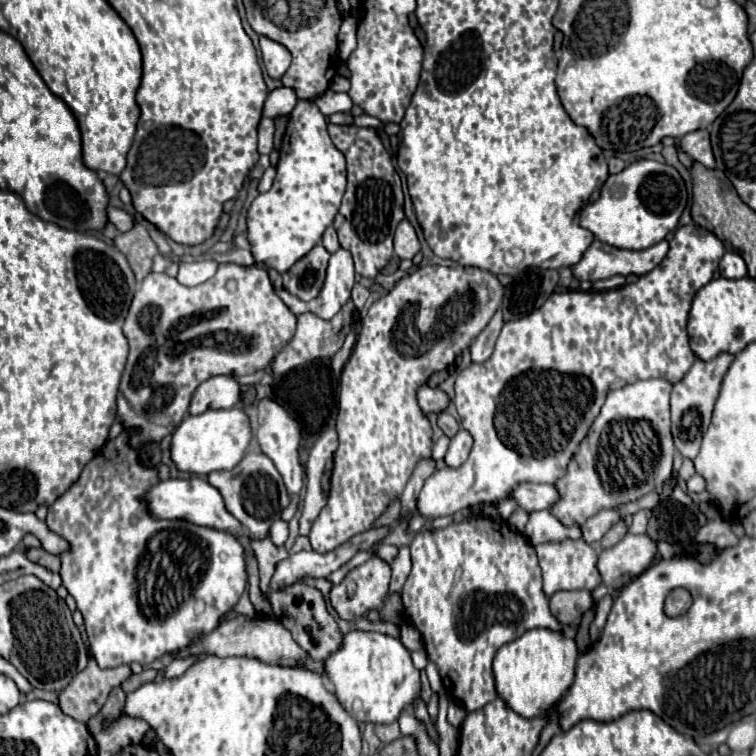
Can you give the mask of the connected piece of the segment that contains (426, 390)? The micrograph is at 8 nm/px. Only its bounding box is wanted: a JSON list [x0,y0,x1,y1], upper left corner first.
[418,386,450,414]

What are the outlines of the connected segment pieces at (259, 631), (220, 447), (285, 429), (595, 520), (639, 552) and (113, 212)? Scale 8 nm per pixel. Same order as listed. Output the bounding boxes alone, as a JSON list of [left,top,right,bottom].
[[172,616,326,674],[172,406,252,474],[256,398,304,494],[580,510,620,544],[598,534,656,592],[106,206,132,232]]

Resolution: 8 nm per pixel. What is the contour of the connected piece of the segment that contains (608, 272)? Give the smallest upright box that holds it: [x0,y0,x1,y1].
[572,240,670,280]

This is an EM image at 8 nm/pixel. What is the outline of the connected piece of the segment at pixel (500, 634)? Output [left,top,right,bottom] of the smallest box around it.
[400,516,562,712]

